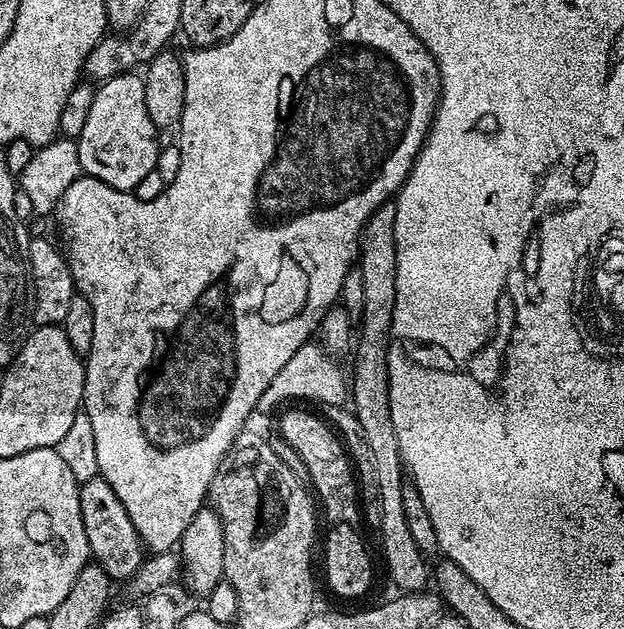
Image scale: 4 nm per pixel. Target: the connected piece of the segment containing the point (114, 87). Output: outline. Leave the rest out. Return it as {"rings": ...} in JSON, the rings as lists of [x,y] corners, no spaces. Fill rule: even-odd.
{"rings":[[[129,72],[99,83],[90,116],[76,142],[80,169],[89,178],[102,180],[110,188],[125,192],[135,191],[139,182],[156,168],[162,142],[156,139],[158,128],[146,112],[144,80],[139,73]]]}

